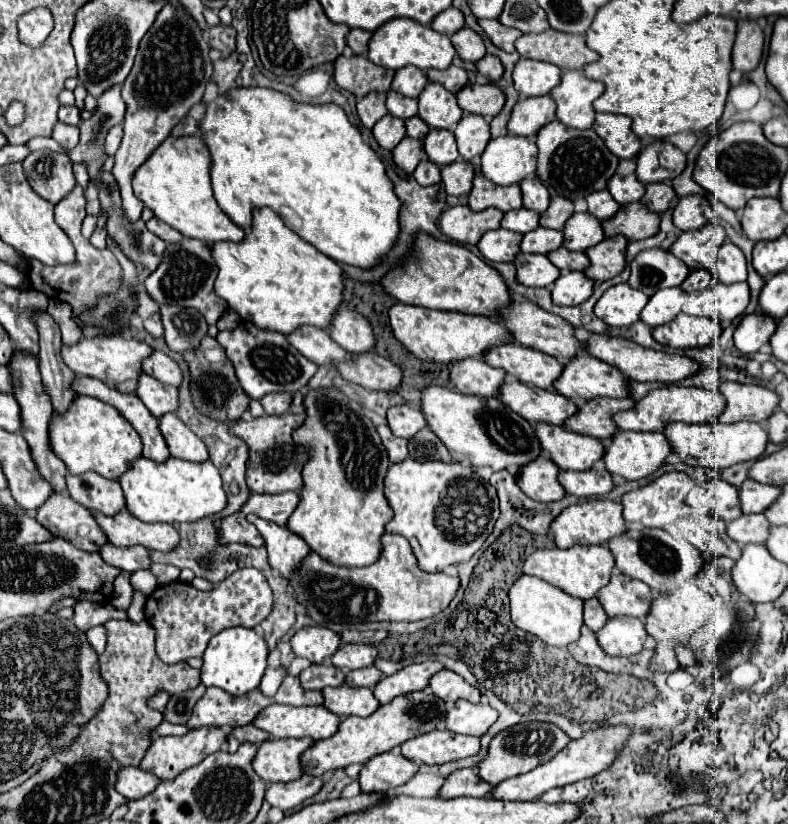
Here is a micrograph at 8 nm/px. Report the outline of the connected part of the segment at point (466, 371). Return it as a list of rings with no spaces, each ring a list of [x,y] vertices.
[[[470,358],[454,362],[450,368],[450,380],[454,388],[462,394],[474,396],[498,396],[504,384],[506,372],[488,366],[482,358]]]

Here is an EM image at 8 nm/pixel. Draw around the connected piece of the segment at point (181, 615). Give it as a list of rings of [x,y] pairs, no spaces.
[[[242,568],[232,572],[220,584],[216,584],[214,590],[210,592],[196,590],[192,584],[180,580],[162,584],[146,598],[144,614],[152,628],[156,630],[158,658],[162,658],[166,664],[176,664],[192,656],[202,658],[208,640],[226,628],[232,626],[254,628],[256,624],[266,620],[272,608],[274,598],[262,572],[254,568]]]

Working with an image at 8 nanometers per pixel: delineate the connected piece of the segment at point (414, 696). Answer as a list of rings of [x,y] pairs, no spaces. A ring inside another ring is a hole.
[[[420,690],[420,692],[410,692],[394,698],[390,704],[380,706],[368,718],[356,718],[356,716],[344,718],[338,726],[338,732],[332,738],[314,742],[314,746],[302,754],[304,774],[322,776],[326,770],[346,768],[348,764],[364,764],[372,756],[388,752],[394,746],[400,746],[418,734],[436,730],[438,724],[444,720],[444,716],[446,716],[444,702],[436,698],[432,692]]]

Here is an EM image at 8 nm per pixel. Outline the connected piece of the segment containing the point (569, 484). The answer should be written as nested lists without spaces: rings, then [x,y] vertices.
[[[594,468],[586,470],[586,472],[566,472],[566,470],[562,470],[558,480],[566,488],[568,494],[574,494],[578,498],[604,496],[610,490],[614,490],[612,474],[608,470],[602,470],[602,476]]]

